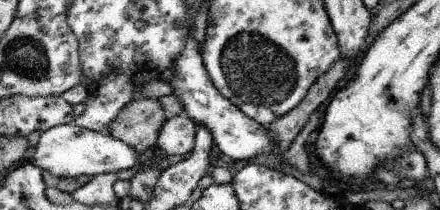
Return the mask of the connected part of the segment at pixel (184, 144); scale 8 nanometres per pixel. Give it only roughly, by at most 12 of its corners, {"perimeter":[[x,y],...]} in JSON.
{"perimeter":[[185,115],[168,117],[157,151],[190,154],[197,126]]}

